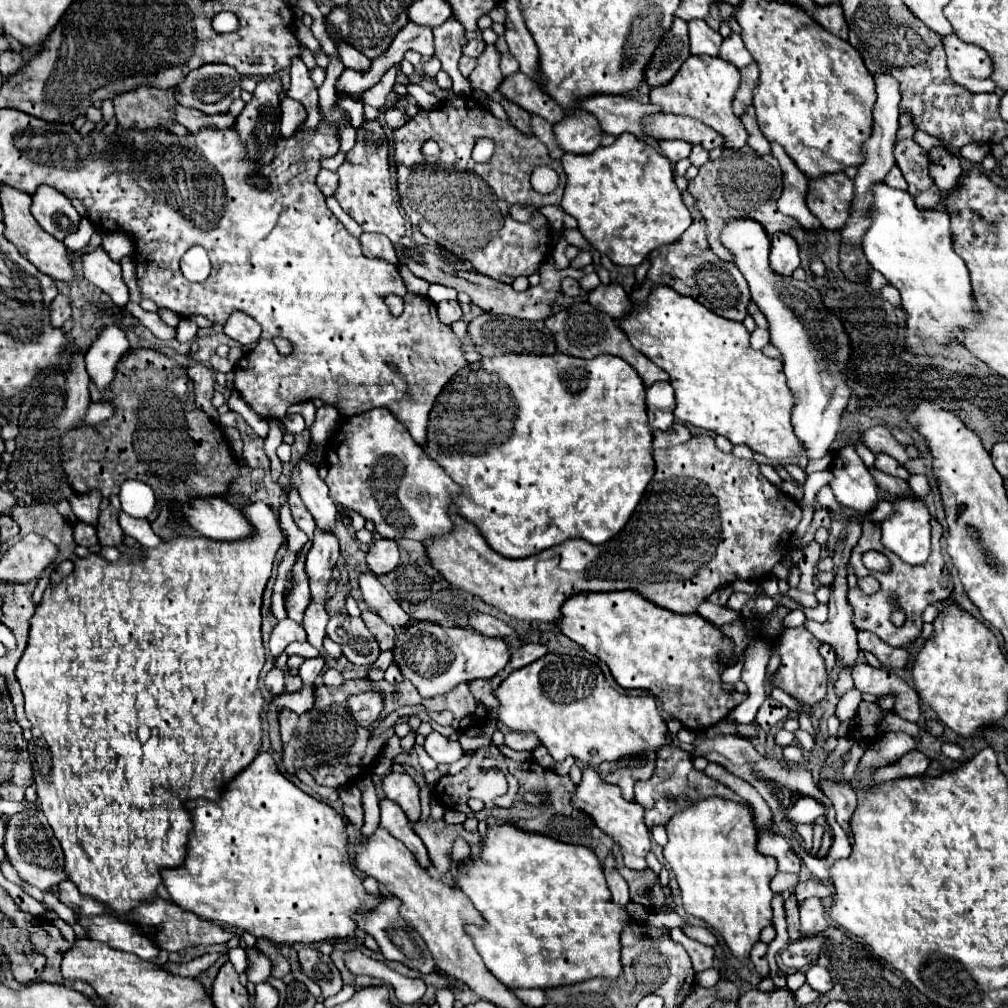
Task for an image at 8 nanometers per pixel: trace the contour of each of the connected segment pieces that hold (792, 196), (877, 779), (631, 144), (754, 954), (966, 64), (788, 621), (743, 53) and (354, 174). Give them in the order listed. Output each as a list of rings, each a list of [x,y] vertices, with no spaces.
[[[770,143],[770,145],[772,145],[770,153],[778,159],[784,173],[784,189],[782,189],[782,197],[778,199],[778,209],[798,219],[798,223],[804,229],[810,231],[818,229],[820,227],[818,219],[806,207],[806,189],[808,189],[806,175],[796,167],[796,163],[786,155],[786,151],[778,143]]]
[[[910,751],[904,757],[900,757],[894,765],[876,769],[874,775],[872,775],[872,779],[874,779],[874,783],[882,783],[882,781],[910,777],[910,775],[924,775],[926,769],[928,769],[926,755],[920,753],[920,751]]]
[[[622,133],[610,147],[598,147],[588,155],[562,155],[562,167],[566,173],[566,189],[560,207],[578,221],[580,233],[604,255],[610,257],[614,265],[636,267],[640,265],[650,251],[674,243],[686,227],[690,227],[692,217],[686,205],[682,203],[680,191],[674,183],[672,163],[658,153],[646,141],[638,141],[630,133]]]
[[[756,943],[750,951],[750,961],[756,967],[760,977],[770,977],[770,969],[768,969],[768,961],[766,961],[766,949],[768,949],[768,945]]]
[[[956,35],[942,37],[942,39],[944,39],[946,57],[948,57],[948,71],[954,81],[970,89],[972,93],[994,91],[996,85],[990,79],[992,61],[982,49],[960,41]]]
[[[800,609],[792,610],[784,619],[785,627],[799,627],[806,620],[805,614]]]
[[[730,33],[724,41],[722,41],[722,47],[720,47],[720,57],[734,63],[738,69],[746,67],[748,63],[752,63],[752,55],[746,51],[744,43],[742,43],[742,37],[738,33]]]
[[[366,121],[358,131],[358,141],[354,149],[348,151],[344,165],[338,169],[338,177],[340,185],[334,197],[338,199],[340,207],[362,227],[362,231],[382,233],[392,243],[396,243],[406,231],[406,221],[400,211],[396,177],[388,163],[388,141],[378,121]]]

